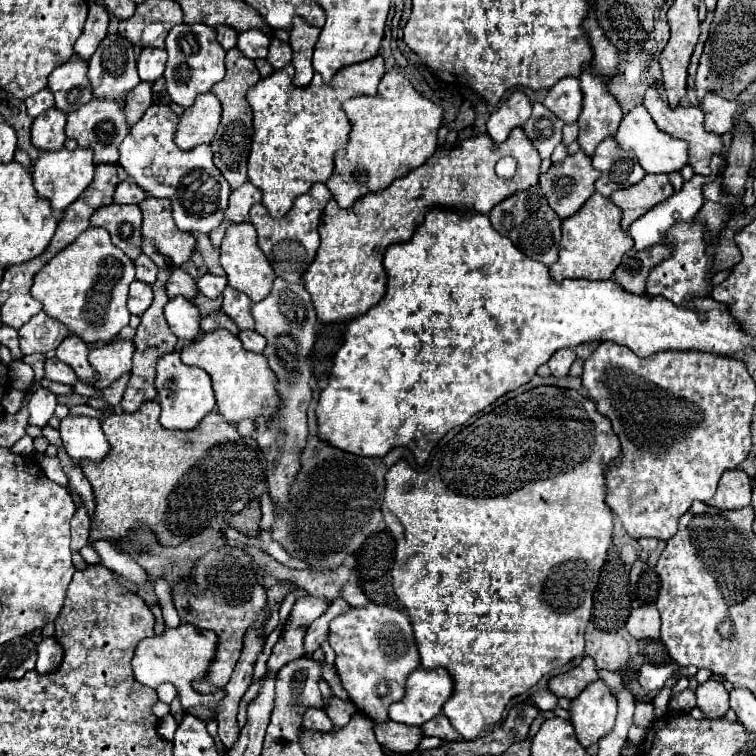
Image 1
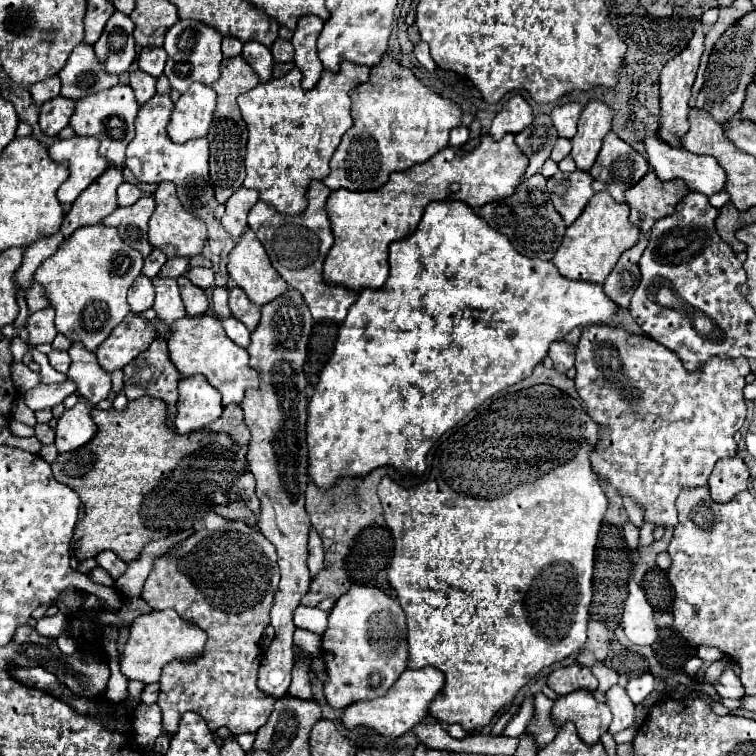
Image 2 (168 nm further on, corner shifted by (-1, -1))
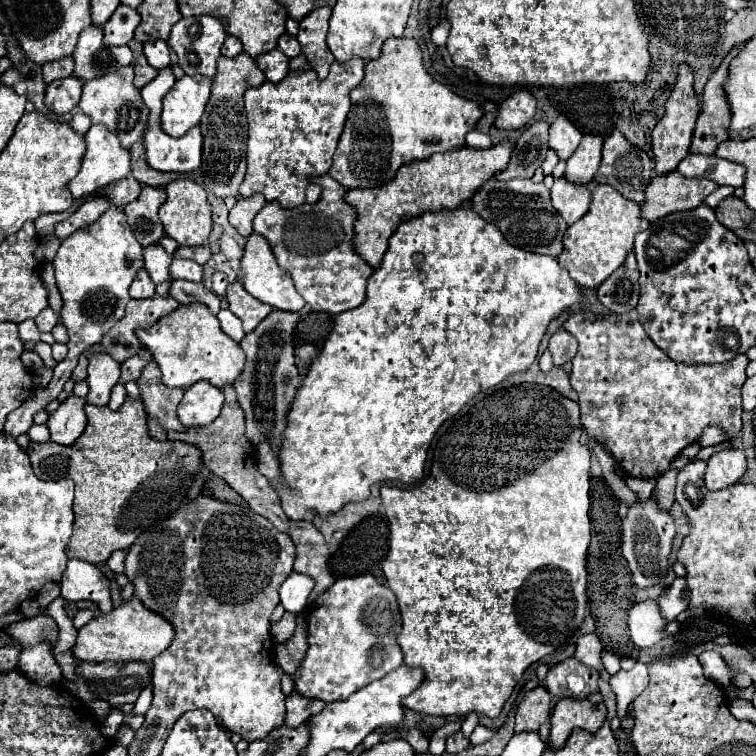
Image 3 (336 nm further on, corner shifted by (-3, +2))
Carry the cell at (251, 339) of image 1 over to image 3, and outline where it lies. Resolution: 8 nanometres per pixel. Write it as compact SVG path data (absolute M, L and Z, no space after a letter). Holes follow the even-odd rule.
M222 309L222 311L218 313L218 321L220 321L222 331L224 331L228 337L232 337L236 343L244 337L242 323L240 323L240 319L238 319L230 309Z

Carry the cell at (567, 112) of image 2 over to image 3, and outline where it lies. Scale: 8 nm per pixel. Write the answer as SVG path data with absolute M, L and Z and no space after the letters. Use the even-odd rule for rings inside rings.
M564 115L556 117L556 121L550 125L548 135L548 147L554 149L560 159L568 159L582 139L582 133Z

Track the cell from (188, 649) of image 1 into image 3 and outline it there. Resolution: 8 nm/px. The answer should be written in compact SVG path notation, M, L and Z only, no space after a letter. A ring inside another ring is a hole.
M132 597L110 613L92 617L84 627L78 629L72 655L84 663L106 663L106 661L152 661L160 651L172 643L172 625L160 615L148 611L140 599Z

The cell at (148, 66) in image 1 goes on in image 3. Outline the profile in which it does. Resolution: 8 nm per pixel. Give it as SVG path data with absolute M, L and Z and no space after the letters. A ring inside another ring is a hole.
M158 39L158 41L150 41L144 45L144 55L148 57L148 63L154 69L162 69L170 65L170 55L168 55L168 43Z

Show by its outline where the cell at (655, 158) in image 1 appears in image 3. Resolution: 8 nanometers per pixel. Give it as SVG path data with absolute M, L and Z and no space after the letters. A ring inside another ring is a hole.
M686 155L678 171L686 177L706 177L712 179L718 185L730 185L730 187L742 187L746 179L746 169L740 163L716 157L716 155Z

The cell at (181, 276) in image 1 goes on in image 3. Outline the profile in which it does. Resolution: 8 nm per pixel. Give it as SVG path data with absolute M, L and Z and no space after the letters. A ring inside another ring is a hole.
M178 279L178 281L174 281L172 287L170 287L170 295L172 295L174 299L178 299L178 303L182 303L182 305L204 303L214 315L222 309L220 297L216 297L204 283L194 283L194 281Z

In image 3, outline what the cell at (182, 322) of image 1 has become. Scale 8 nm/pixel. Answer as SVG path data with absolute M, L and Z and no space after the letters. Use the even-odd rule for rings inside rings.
M158 243L144 247L144 269L148 271L148 275L152 277L154 283L162 283L162 281L170 279L170 275L168 275L170 261L172 261L172 255L168 255L162 247L158 247Z

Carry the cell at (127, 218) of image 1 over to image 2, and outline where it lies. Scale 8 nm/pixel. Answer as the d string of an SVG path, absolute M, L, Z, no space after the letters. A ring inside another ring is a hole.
M142 196L136 204L132 206L118 206L112 214L108 214L102 224L104 226L114 226L120 232L120 238L138 250L142 256L148 256L152 252L152 246L146 242L148 234L148 218L152 216L156 204L152 196Z

